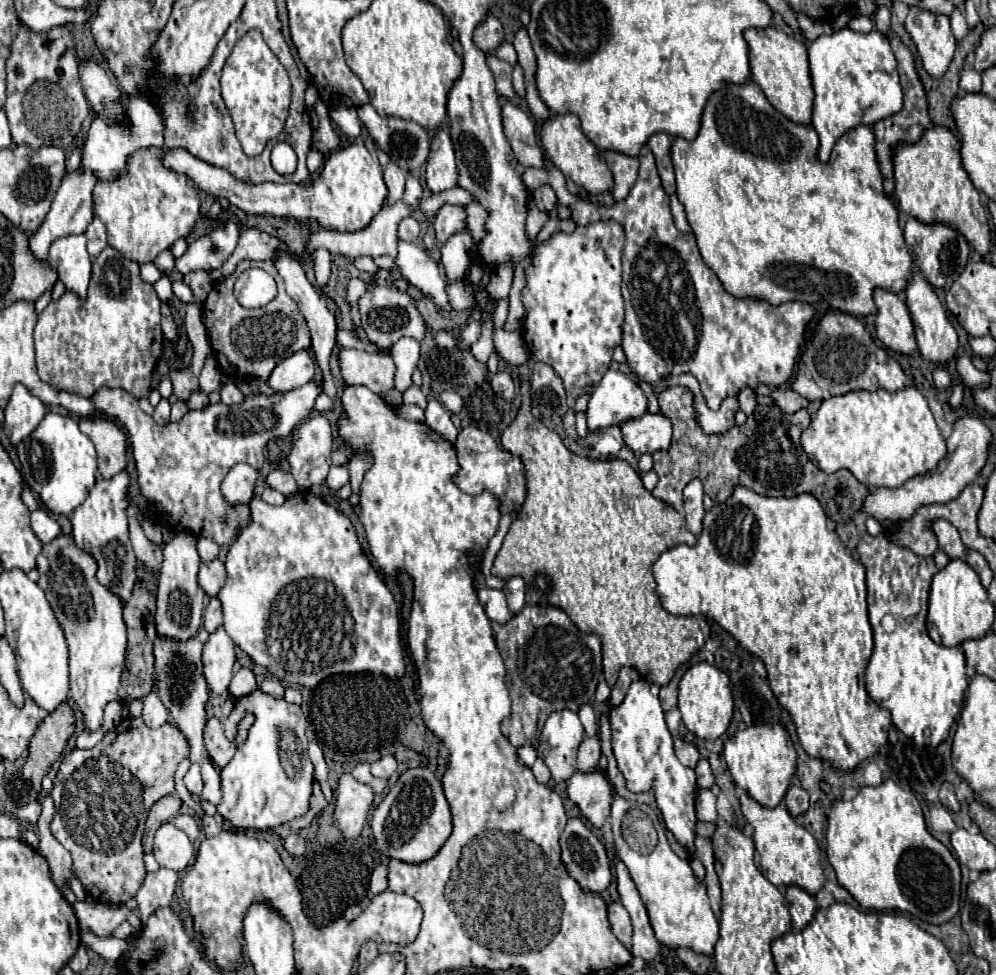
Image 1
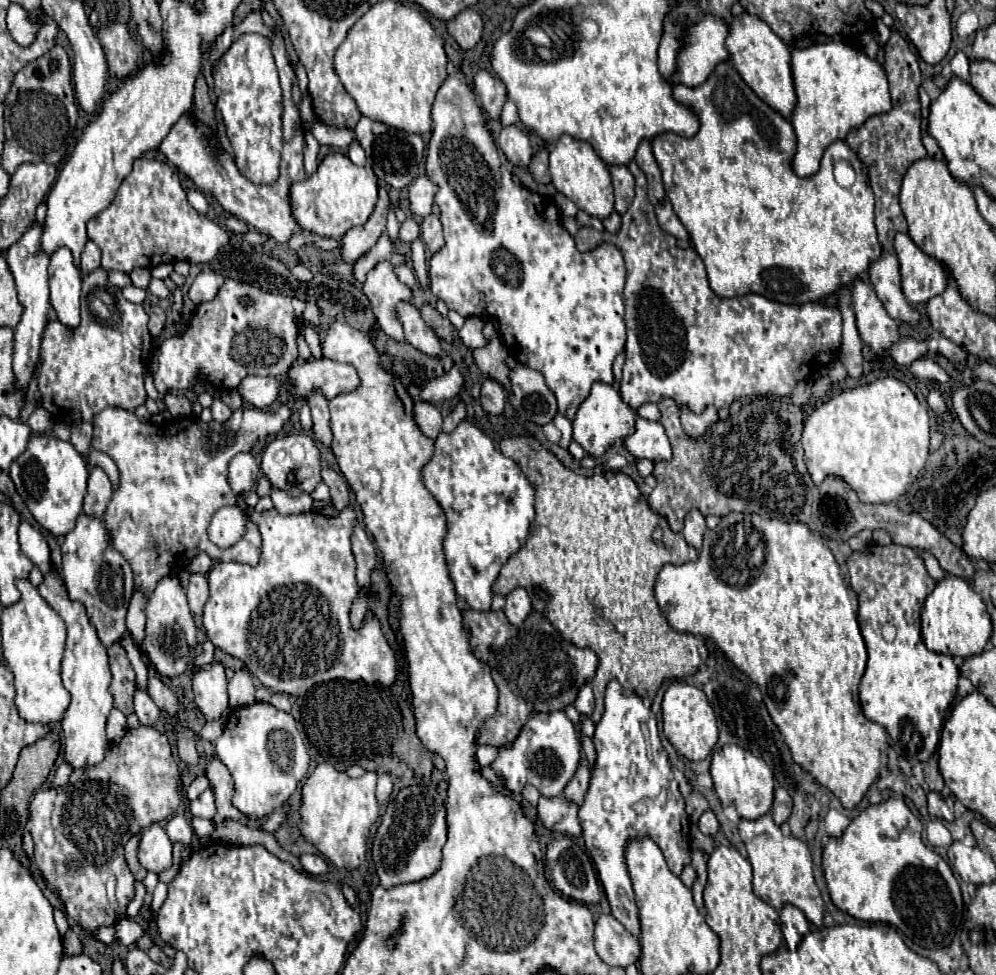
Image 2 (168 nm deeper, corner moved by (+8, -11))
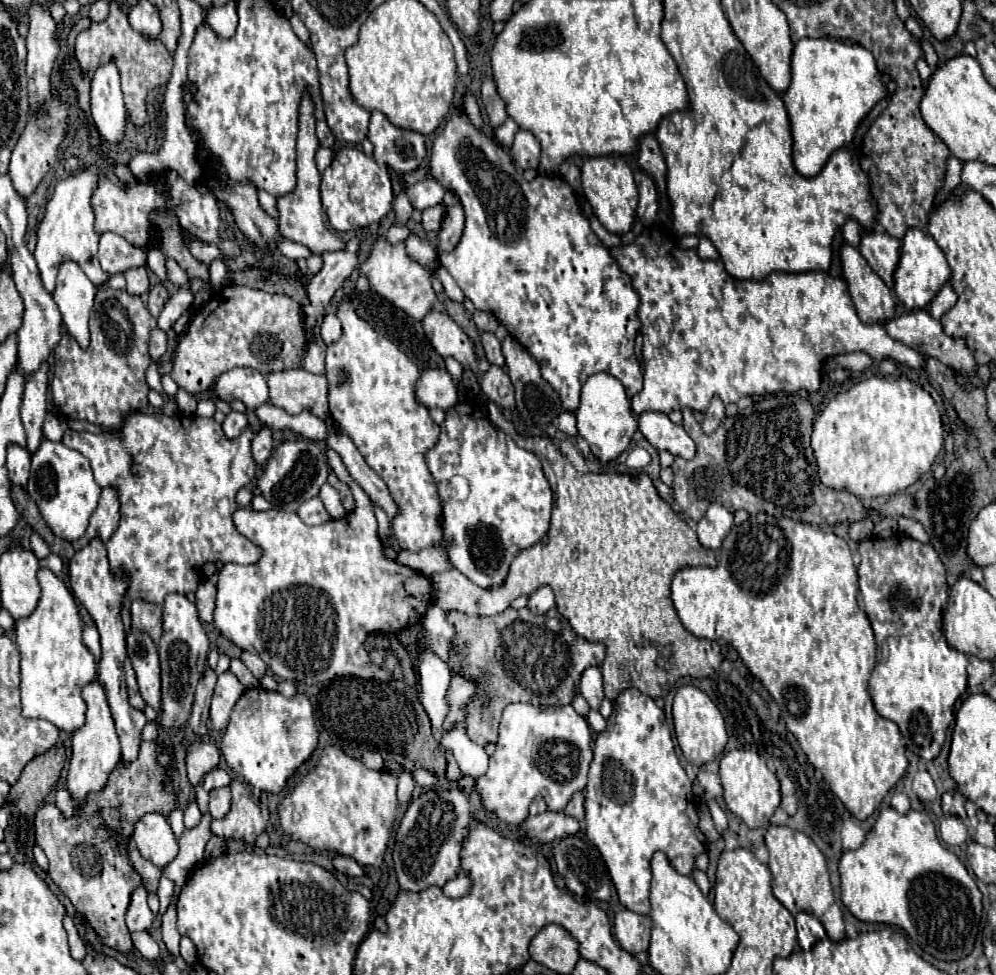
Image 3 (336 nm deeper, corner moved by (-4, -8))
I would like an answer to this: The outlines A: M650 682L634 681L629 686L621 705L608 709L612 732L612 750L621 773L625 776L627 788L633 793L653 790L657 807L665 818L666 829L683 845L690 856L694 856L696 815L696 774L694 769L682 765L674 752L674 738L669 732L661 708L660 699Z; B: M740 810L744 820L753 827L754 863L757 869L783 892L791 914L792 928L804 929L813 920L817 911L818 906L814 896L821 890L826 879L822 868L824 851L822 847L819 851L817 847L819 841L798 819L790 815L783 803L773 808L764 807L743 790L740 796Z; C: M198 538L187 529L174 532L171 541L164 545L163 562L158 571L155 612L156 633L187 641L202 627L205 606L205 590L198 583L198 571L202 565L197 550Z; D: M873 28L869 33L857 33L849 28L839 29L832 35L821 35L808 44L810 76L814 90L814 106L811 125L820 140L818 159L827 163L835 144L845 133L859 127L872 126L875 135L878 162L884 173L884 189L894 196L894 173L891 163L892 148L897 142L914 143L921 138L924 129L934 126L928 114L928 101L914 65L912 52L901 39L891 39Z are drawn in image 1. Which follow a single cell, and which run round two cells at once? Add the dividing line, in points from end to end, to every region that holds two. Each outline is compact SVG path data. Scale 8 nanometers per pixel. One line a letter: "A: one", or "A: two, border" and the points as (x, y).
A: one
B: two, border (784, 892), (790, 884), (796, 884), (813, 896)
C: one
D: two, border (891, 45), (903, 93), (903, 104), (897, 112), (871, 125)

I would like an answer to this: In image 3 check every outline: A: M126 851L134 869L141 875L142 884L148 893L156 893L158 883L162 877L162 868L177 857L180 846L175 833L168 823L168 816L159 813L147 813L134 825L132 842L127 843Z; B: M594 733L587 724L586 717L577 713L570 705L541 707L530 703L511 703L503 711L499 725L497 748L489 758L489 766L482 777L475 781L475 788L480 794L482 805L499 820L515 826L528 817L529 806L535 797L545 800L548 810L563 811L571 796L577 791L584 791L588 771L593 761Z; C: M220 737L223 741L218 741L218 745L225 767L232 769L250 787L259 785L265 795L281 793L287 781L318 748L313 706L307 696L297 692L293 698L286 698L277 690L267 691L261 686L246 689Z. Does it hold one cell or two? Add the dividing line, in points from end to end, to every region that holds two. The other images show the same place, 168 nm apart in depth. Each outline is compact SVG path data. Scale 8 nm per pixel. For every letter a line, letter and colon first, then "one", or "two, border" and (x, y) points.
A: two, border (133, 841), (137, 850), (146, 859), (161, 868)
B: one
C: one

